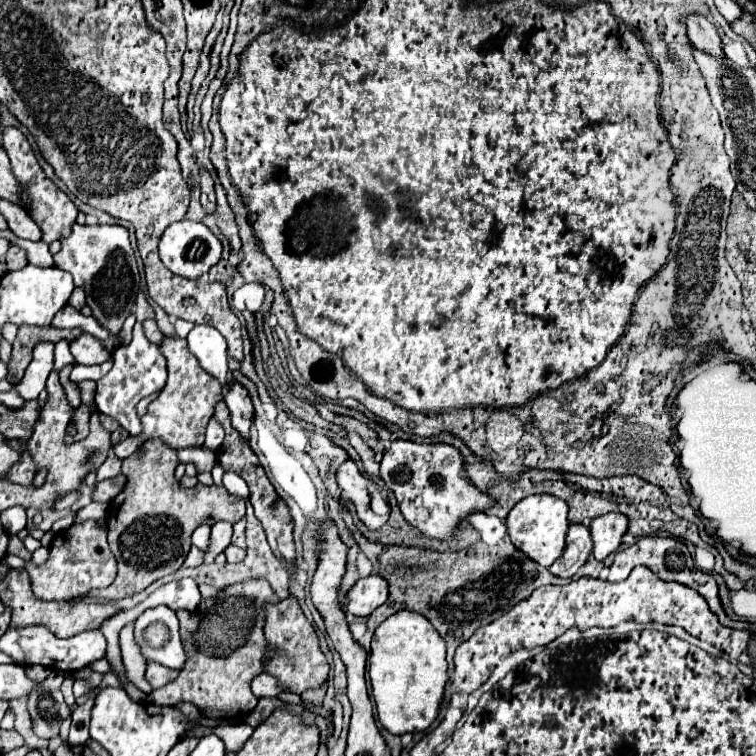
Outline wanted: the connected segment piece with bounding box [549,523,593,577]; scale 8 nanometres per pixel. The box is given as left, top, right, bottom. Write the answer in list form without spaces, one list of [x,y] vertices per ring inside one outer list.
[[[573,523],[567,533],[565,551],[549,567],[549,571],[559,577],[573,577],[577,573],[577,569],[587,561],[591,551],[593,551],[593,539],[591,539],[589,527],[583,523]]]

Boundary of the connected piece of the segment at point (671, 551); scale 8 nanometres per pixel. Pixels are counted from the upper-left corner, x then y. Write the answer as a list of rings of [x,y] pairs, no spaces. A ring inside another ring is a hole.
[[[641,537],[633,547],[627,547],[627,549],[621,549],[617,551],[615,559],[613,559],[613,565],[611,565],[611,571],[609,571],[609,581],[623,581],[633,567],[637,565],[645,565],[649,567],[659,579],[663,581],[677,581],[677,583],[683,583],[687,587],[693,587],[699,595],[703,595],[711,607],[711,611],[719,617],[721,623],[725,623],[725,627],[731,627],[731,629],[749,629],[751,623],[743,623],[743,621],[733,621],[731,617],[725,615],[725,609],[721,605],[721,599],[719,599],[719,587],[715,583],[715,579],[703,571],[697,571],[693,567],[693,561],[691,561],[691,553],[687,549],[687,545],[675,537]]]

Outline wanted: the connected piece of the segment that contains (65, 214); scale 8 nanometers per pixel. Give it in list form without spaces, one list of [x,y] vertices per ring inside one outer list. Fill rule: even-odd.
[[[5,127],[5,131],[3,131],[3,147],[5,147],[7,155],[9,155],[11,171],[13,171],[15,179],[19,181],[23,193],[29,197],[29,215],[41,227],[43,241],[53,243],[53,241],[57,241],[61,237],[71,235],[71,227],[77,221],[79,209],[49,177],[45,177],[45,171],[39,167],[39,161],[37,161],[33,149],[31,149],[27,137],[17,127]]]

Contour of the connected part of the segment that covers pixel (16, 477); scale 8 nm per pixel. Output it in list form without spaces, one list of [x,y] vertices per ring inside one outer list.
[[[23,455],[23,459],[17,463],[17,467],[9,471],[9,479],[15,483],[21,483],[21,485],[29,485],[33,481],[33,477],[35,477],[35,465],[31,463],[29,455]]]

